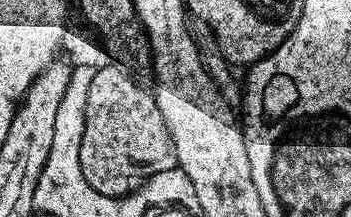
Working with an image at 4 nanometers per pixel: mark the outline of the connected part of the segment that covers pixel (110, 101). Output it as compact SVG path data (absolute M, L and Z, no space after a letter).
M110 65L98 67L89 87L84 110L85 132L81 139L80 164L90 187L105 196L121 197L137 191L144 182L157 176L159 172L174 169L177 163L173 136L169 136L169 128L165 128L165 120L157 108L154 93L148 87L146 90L145 87L138 86L124 67Z

